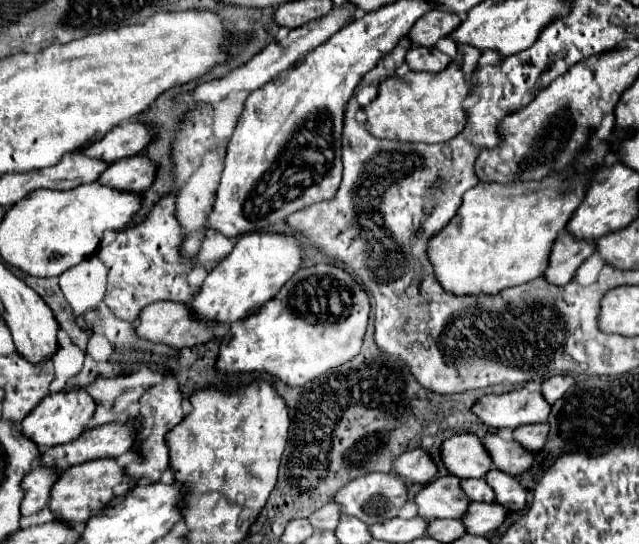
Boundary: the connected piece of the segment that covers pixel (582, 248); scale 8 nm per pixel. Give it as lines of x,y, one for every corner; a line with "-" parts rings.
563,230
553,244
549,268
545,270
547,280
555,286
567,284
573,280
575,270
583,264
583,260
587,260
595,250
595,242
573,242
573,238
569,238

